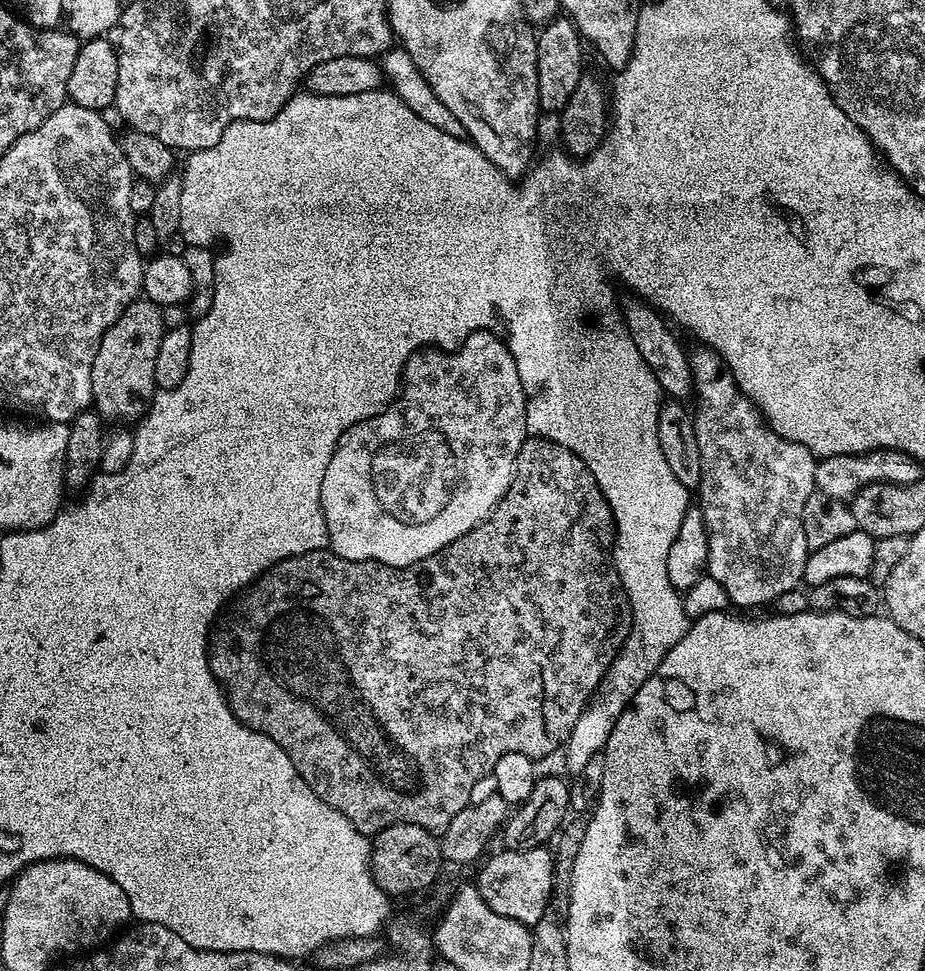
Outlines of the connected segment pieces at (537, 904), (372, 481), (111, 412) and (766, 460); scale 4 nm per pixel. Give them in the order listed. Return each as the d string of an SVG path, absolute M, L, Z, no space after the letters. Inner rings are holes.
M543 847L521 852L500 850L497 856L491 856L479 865L480 877L474 880L474 886L482 894L486 906L490 906L494 914L514 918L529 926L538 923L549 911L548 899L554 896L553 853Z
M481 330L470 334L459 346L451 350L441 350L429 346L415 352L404 366L402 387L395 400L383 408L376 416L368 420L360 420L350 426L338 438L334 454L330 458L330 466L326 466L326 474L322 478L322 510L328 527L328 544L331 551L337 552L347 560L373 560L386 566L405 568L425 560L430 554L450 546L462 534L474 530L494 510L494 506L504 497L516 473L516 459L520 448L524 445L528 431L528 396L524 393L522 378L518 374L518 366L510 354L507 343L492 330Z
M143 298L133 300L130 306L106 330L102 342L98 346L98 354L94 354L94 370L92 371L92 404L101 417L116 420L119 416L139 417L145 411L146 402L151 401L157 391L156 359L160 356L160 343L164 340L166 327L161 309L154 302Z
M707 346L691 353L694 385L694 419L701 450L701 482L698 507L708 532L707 575L721 584L727 599L740 608L760 608L796 587L801 587L809 550L803 529L806 500L816 491L816 461L806 446L779 436L764 419L764 413L745 396L717 352Z

